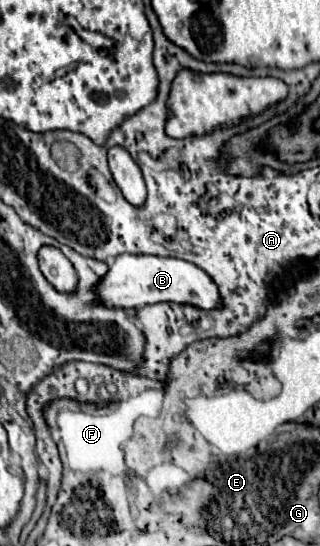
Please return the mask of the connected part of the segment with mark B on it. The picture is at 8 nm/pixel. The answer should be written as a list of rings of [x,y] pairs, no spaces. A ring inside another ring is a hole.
[[[119,254],[109,272],[93,286],[95,302],[107,308],[139,308],[155,302],[177,302],[193,304],[205,310],[221,306],[219,290],[211,278],[195,264],[179,258],[163,258],[149,254]]]

